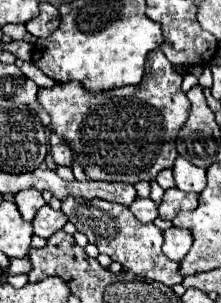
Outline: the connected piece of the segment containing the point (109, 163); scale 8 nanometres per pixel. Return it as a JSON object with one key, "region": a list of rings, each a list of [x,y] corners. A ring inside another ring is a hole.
{"region":[[[156,48],[148,54],[142,80],[138,86],[102,92],[88,92],[80,82],[58,82],[52,88],[38,90],[38,102],[50,116],[52,132],[70,146],[90,180],[152,182],[160,170],[174,166],[178,158],[176,136],[184,118],[188,118],[188,98],[180,88],[182,76]]]}

